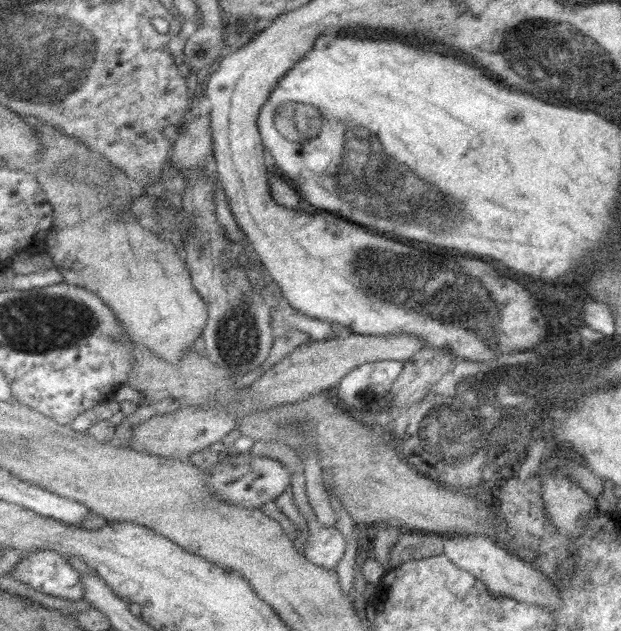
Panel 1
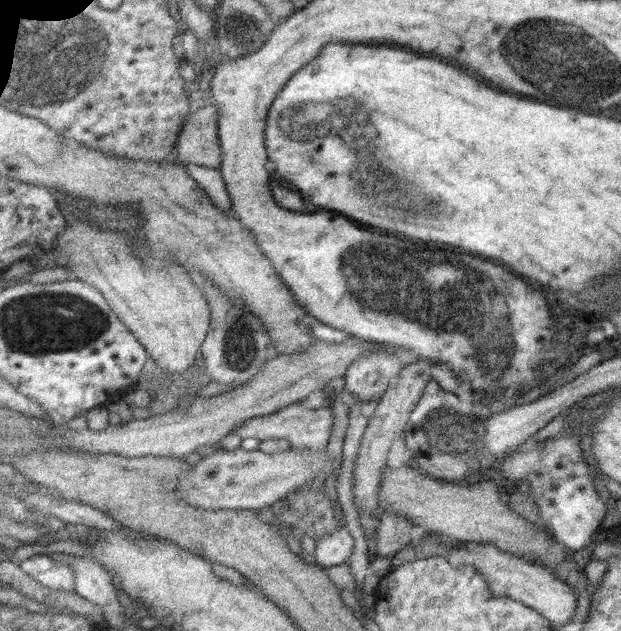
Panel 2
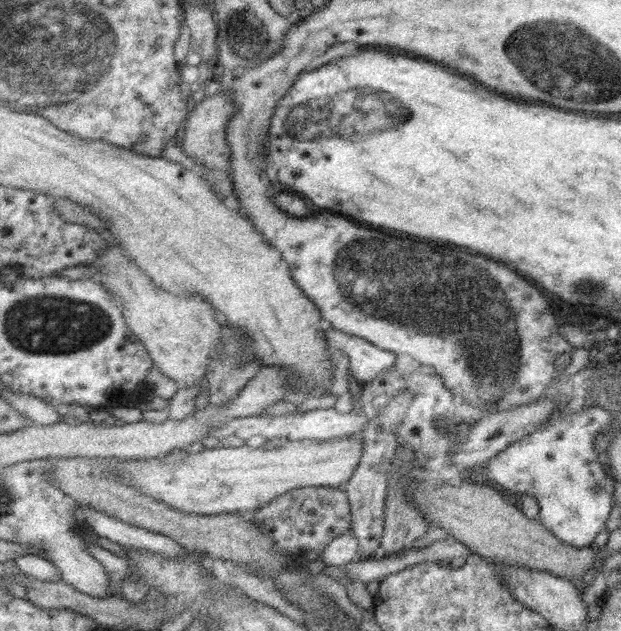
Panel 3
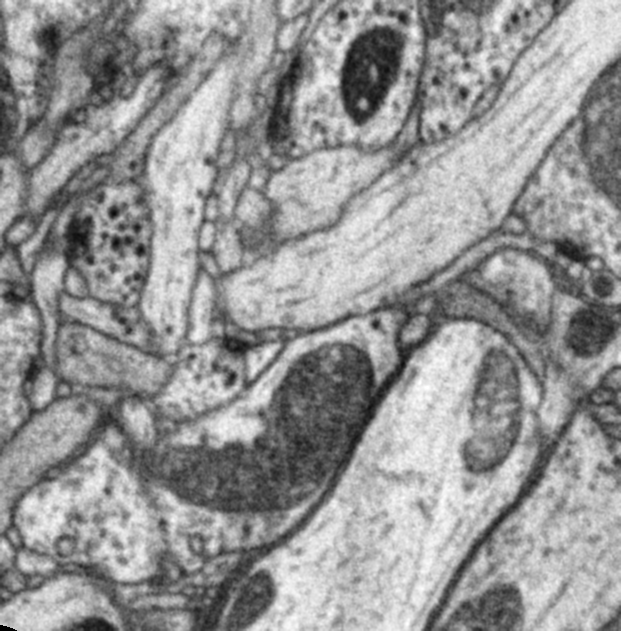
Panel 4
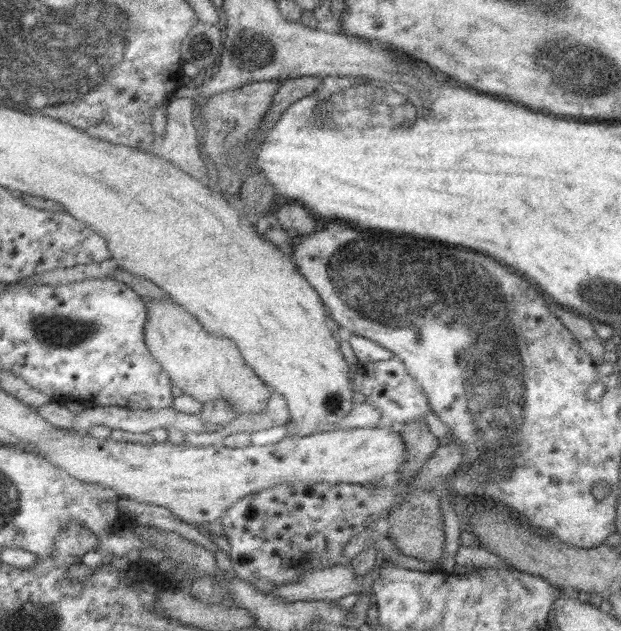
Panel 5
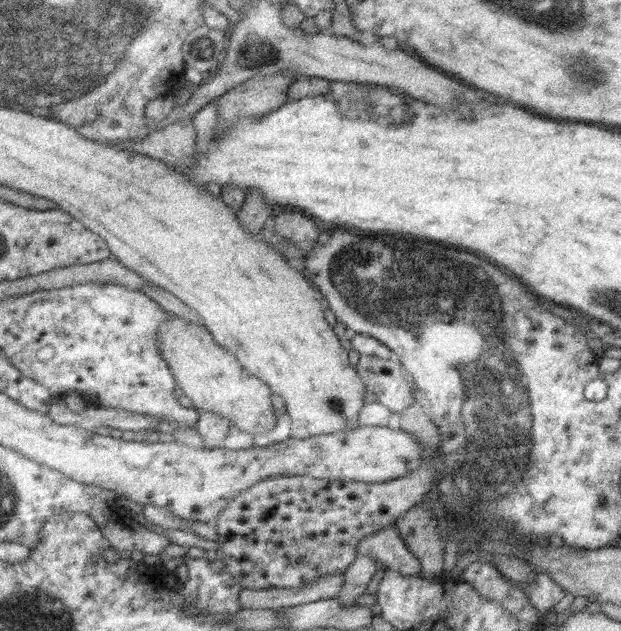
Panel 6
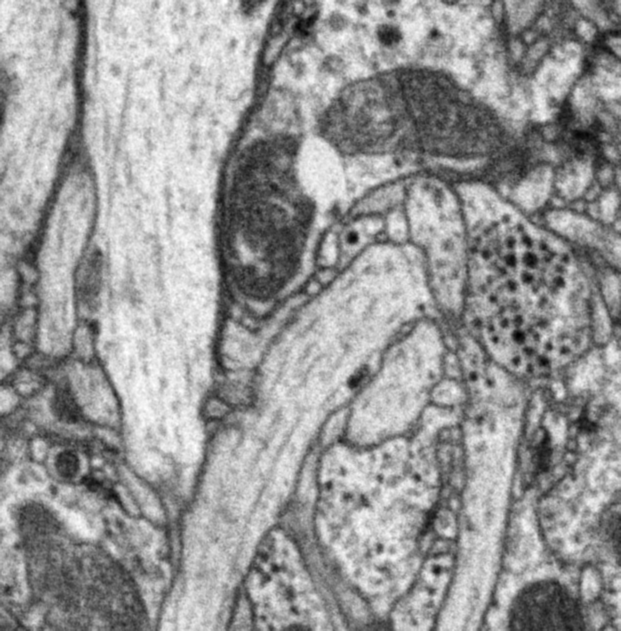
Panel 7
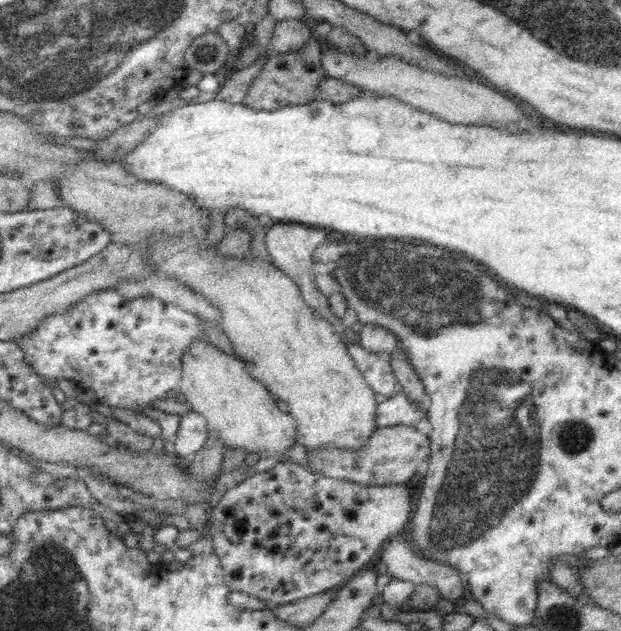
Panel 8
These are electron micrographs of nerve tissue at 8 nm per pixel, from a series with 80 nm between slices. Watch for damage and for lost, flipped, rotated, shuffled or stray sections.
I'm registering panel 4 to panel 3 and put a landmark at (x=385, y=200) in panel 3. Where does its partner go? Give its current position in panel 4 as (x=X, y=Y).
(x=401, y=419)

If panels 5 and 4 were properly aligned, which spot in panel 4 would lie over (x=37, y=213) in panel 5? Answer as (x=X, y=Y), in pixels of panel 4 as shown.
(x=485, y=81)

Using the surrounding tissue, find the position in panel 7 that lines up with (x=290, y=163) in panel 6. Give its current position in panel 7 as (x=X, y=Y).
(x=163, y=361)

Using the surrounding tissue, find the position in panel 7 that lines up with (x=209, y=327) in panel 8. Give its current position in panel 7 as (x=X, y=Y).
(x=338, y=414)

